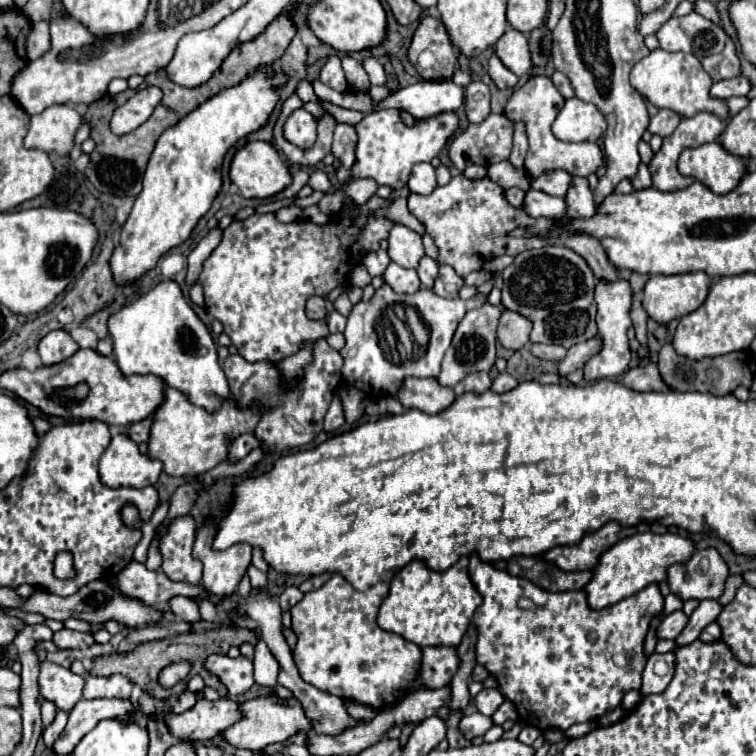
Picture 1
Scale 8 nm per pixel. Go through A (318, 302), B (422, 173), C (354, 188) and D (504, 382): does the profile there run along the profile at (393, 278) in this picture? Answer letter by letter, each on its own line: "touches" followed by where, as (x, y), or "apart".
A: apart
B: apart
C: apart
D: apart

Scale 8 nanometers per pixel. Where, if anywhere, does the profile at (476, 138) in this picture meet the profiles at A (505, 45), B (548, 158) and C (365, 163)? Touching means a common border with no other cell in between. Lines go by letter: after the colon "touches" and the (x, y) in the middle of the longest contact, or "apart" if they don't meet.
A: apart
B: touches (508, 118)
C: touches (449, 139)

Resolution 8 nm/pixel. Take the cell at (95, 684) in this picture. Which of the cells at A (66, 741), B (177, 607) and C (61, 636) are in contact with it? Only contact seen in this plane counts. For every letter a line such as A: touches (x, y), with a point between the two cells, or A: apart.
A: touches (105, 697)
B: apart
C: apart

